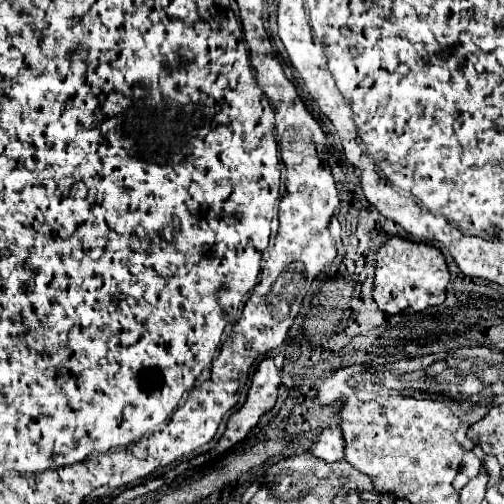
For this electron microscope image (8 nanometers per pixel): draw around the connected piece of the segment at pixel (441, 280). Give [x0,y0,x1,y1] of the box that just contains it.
[373,235,449,313]

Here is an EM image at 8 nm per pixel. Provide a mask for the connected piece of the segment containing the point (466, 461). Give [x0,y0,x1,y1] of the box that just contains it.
[460,450,481,478]

